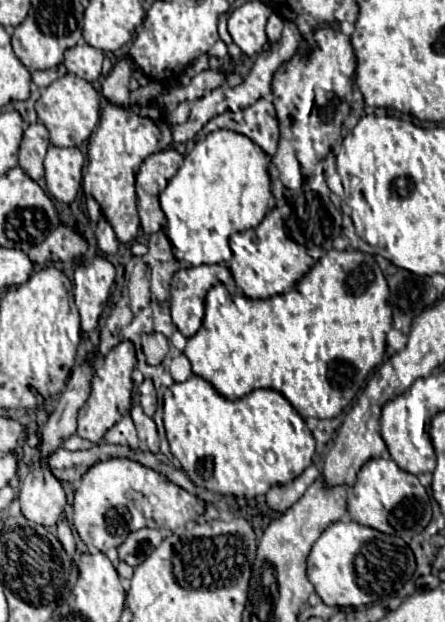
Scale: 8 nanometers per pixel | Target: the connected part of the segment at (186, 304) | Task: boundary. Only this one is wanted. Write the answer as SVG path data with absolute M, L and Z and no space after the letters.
M202 264L202 266L182 268L172 276L172 282L170 282L171 318L176 328L186 338L194 336L198 328L202 326L206 292L218 282L227 284L231 280L230 270L220 264Z

